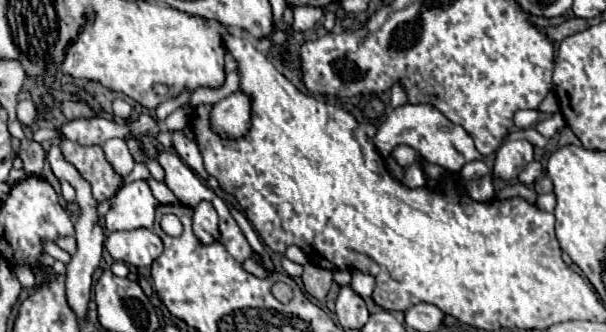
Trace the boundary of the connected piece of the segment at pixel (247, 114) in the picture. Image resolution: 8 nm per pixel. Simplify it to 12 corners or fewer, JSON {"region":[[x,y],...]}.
{"region":[[244,92],[212,104],[210,128],[230,140],[250,132]]}

